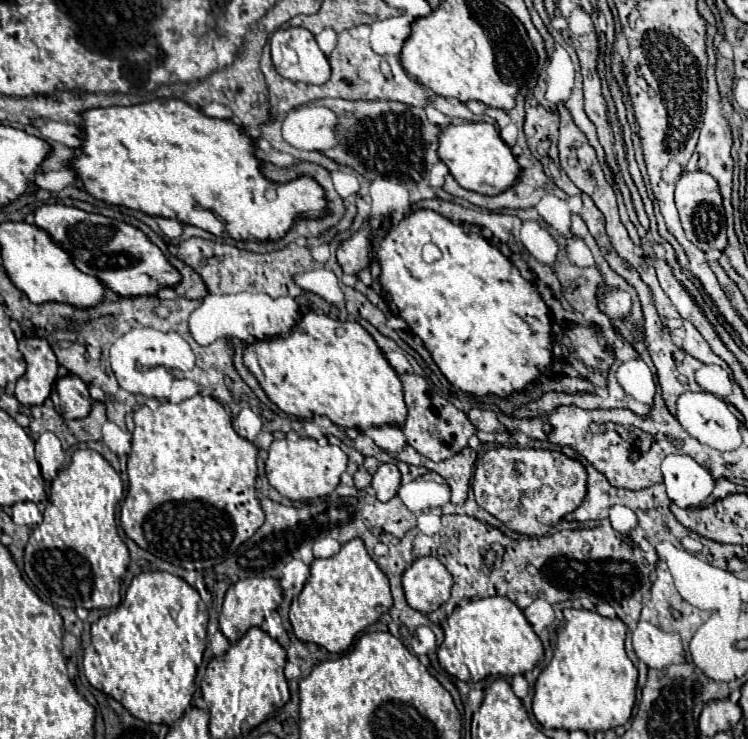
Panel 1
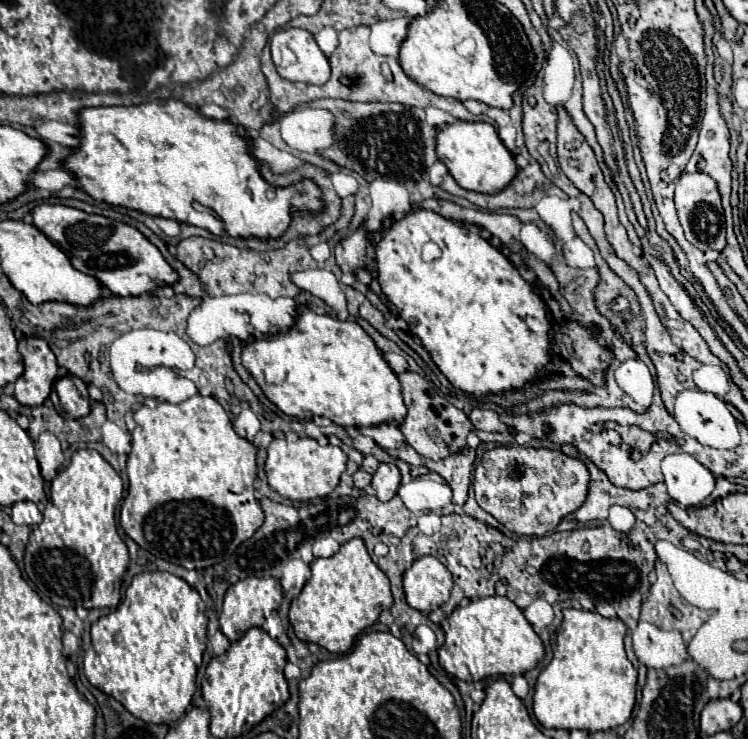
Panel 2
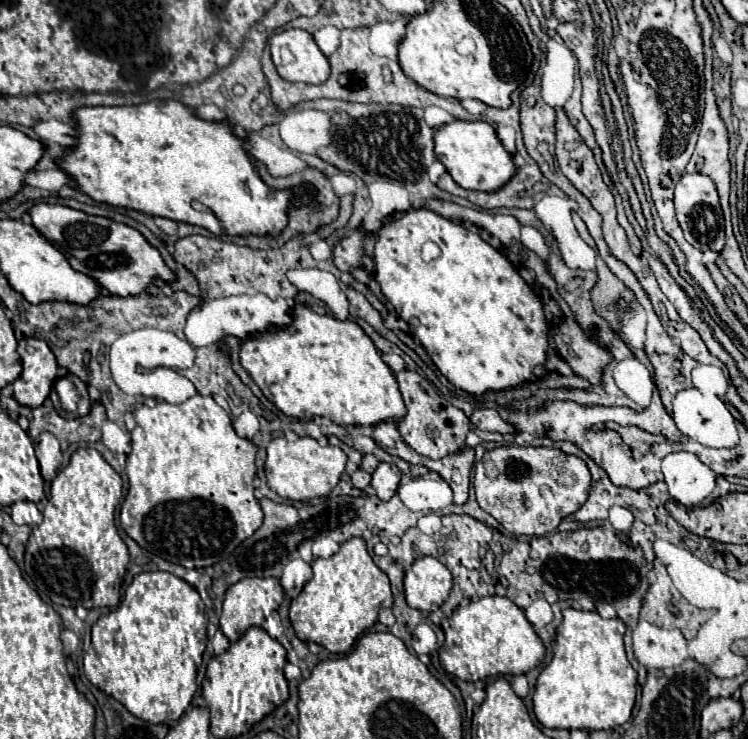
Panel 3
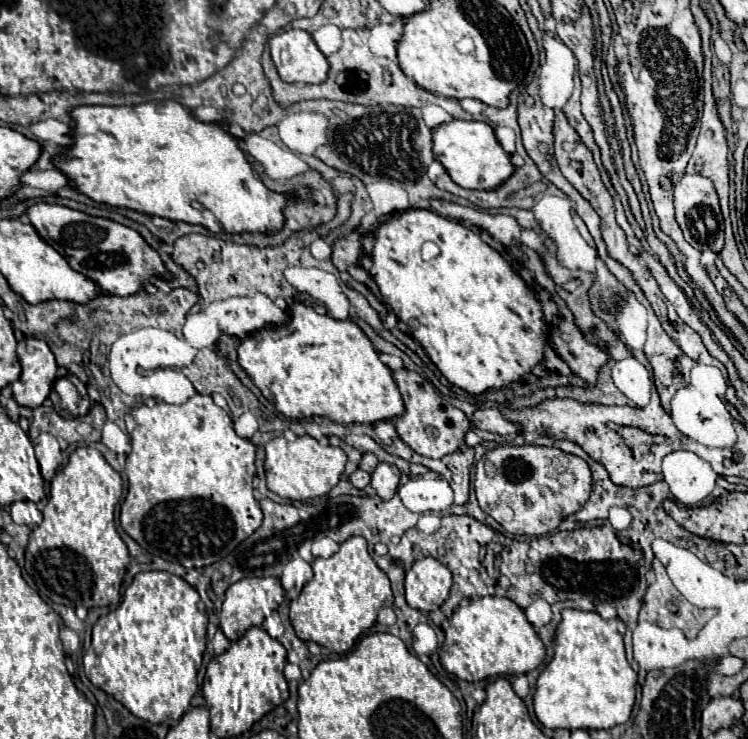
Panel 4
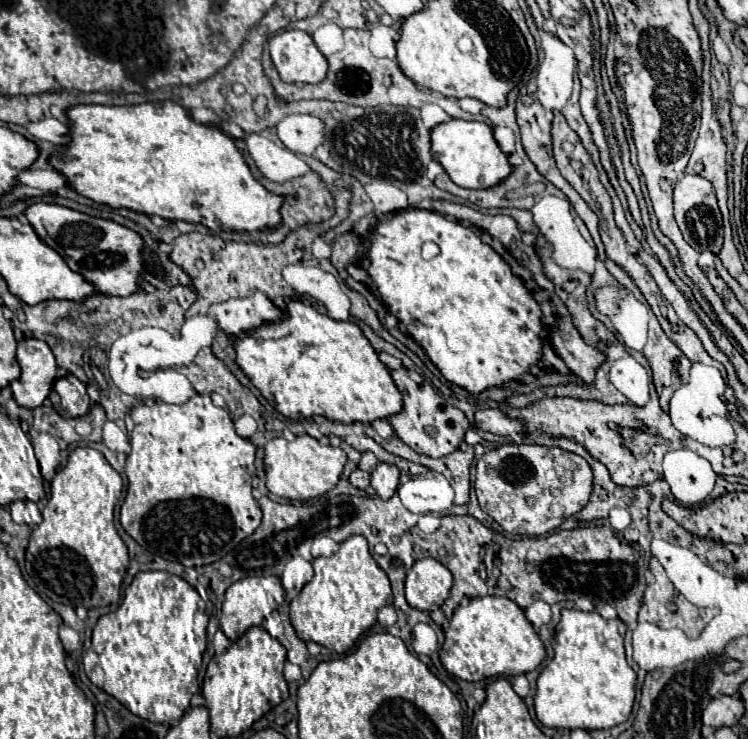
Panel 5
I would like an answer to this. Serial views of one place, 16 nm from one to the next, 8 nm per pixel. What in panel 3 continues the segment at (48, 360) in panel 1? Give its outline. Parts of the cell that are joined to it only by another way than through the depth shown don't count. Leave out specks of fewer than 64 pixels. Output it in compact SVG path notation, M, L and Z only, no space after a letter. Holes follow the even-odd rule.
M40 338L20 340L18 354L22 362L22 376L14 382L14 398L22 406L36 408L48 398L56 380L58 364L48 344Z

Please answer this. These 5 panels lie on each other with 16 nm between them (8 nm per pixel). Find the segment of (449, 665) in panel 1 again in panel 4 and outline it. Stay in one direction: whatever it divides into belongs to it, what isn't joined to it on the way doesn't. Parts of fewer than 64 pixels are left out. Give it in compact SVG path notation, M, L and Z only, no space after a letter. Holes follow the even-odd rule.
M504 596L474 598L468 606L458 606L450 618L446 640L440 648L442 666L450 674L468 682L478 682L490 676L526 674L534 670L544 656L544 644L526 620L524 610Z

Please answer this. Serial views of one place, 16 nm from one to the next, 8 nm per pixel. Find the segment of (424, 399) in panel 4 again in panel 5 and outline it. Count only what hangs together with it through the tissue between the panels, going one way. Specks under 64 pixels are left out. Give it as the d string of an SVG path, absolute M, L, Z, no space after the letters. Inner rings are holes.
M398 368L398 370L390 370L390 376L398 392L402 394L402 412L392 414L388 418L396 436L412 450L432 456L432 458L440 458L440 456L454 452L464 440L464 432L470 428L470 422L464 416L464 412L448 404L442 396L438 396L434 388L414 370Z

